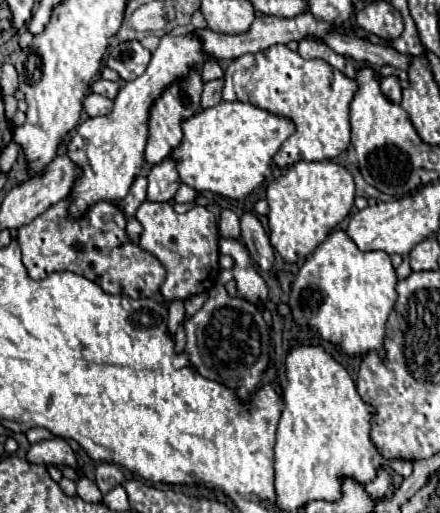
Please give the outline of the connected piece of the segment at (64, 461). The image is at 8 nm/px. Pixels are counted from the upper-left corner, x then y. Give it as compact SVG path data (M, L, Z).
M49 438L35 442L25 456L31 464L59 464L59 466L77 466L71 446L63 438Z

